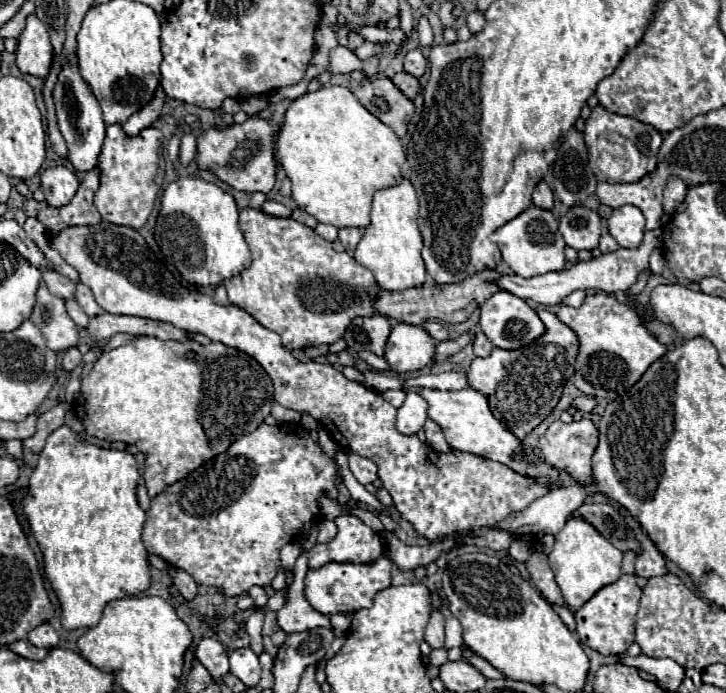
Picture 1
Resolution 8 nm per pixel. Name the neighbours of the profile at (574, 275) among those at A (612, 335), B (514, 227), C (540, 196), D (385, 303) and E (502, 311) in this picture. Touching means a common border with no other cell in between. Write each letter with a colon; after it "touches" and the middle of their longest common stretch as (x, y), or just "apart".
A: touches (605, 292)
B: touches (538, 274)
C: apart
D: touches (498, 283)
E: touches (513, 294)

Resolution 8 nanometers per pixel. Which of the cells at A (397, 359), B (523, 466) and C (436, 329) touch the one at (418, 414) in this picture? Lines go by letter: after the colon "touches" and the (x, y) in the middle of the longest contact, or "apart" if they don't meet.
A: apart
B: touches (422, 398)
C: apart

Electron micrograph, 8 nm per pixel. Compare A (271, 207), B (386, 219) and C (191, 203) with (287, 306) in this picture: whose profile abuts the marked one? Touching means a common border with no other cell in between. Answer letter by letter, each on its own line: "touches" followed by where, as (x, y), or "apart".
A: touches (274, 216)
B: touches (368, 270)
C: touches (248, 248)

